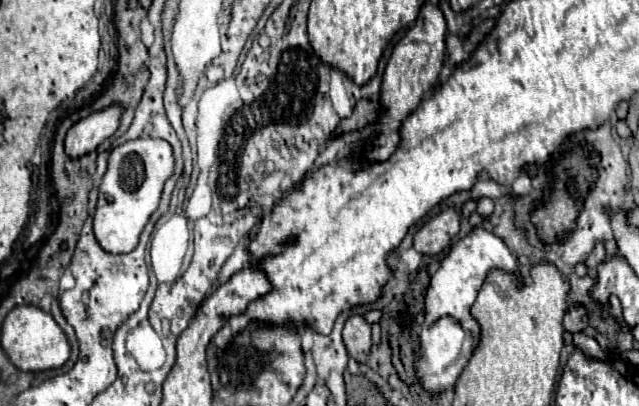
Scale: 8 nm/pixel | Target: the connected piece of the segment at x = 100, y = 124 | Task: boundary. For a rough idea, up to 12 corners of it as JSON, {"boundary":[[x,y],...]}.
{"boundary":[[123,106],[75,122],[65,150],[77,158],[95,150],[121,122]]}

